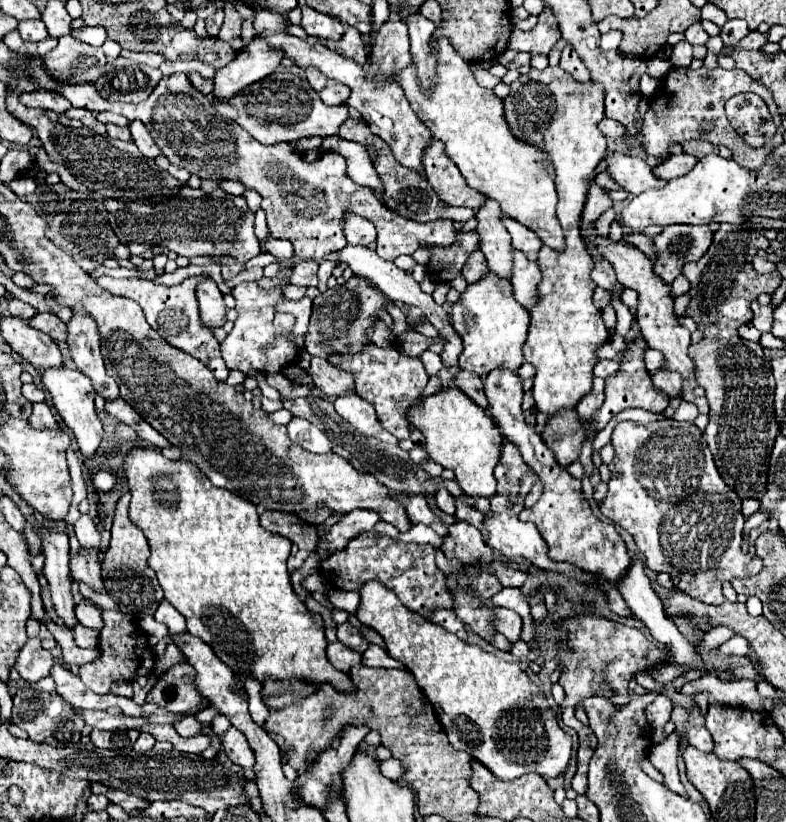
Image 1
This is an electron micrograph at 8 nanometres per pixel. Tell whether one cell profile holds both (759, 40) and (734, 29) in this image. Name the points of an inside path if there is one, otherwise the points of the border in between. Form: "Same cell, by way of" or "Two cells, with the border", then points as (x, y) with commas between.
Two cells, with the border (734, 47), (735, 44), (738, 44), (745, 36), (748, 36), (748, 33), (750, 33), (751, 30)

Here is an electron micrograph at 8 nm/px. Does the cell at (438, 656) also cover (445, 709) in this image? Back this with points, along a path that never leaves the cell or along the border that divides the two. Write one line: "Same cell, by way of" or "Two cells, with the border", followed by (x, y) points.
Same cell, by way of (438, 684)

